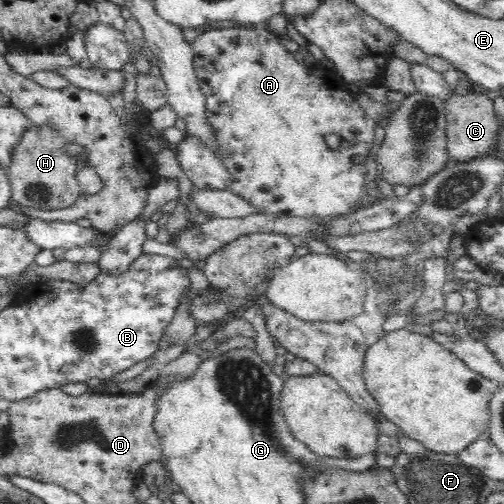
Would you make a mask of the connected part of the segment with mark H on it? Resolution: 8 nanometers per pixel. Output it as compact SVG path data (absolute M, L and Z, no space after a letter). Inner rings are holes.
M32 125L26 129L21 139L14 145L9 164L9 181L11 184L11 199L27 208L36 208L38 210L50 210L57 208L68 208L72 206L82 194L76 172L80 167L76 155L70 156L66 151L66 144L69 142L56 131L54 125Z

